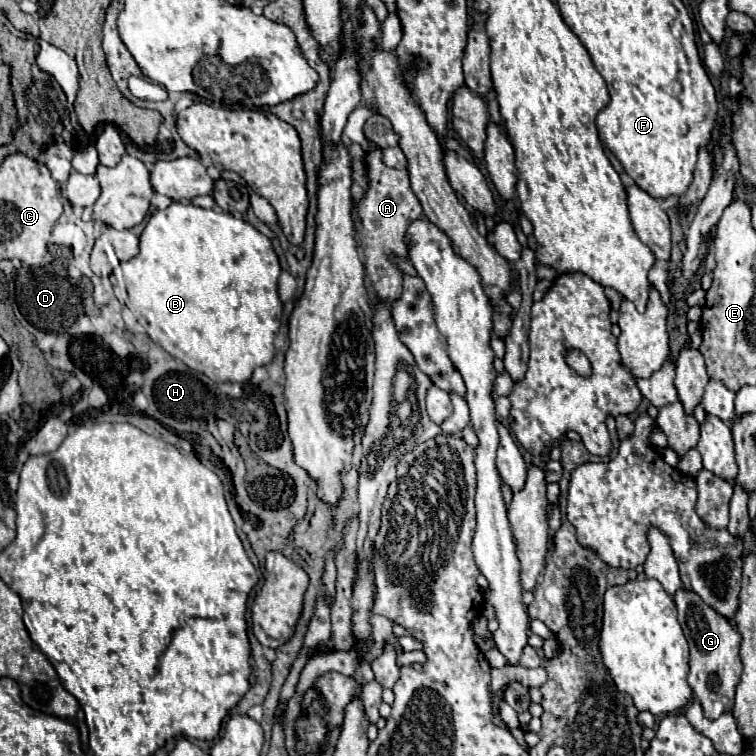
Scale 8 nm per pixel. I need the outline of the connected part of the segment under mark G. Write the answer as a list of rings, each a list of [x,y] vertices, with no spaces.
[[[680,589],[674,595],[674,603],[678,607],[678,621],[690,645],[690,675],[688,685],[694,697],[700,701],[704,717],[716,719],[722,713],[732,713],[734,691],[740,683],[742,663],[740,663],[740,633],[736,627],[718,615],[710,605],[706,605],[698,595]]]

